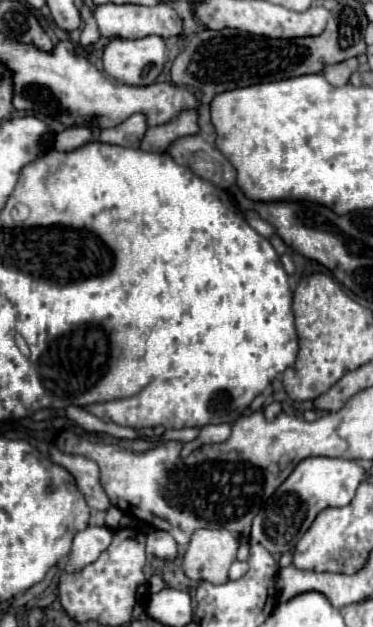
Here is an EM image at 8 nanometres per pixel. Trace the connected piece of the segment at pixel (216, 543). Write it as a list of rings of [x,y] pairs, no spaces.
[[[196,530],[186,554],[184,572],[192,580],[222,584],[228,580],[228,568],[236,560],[238,540],[228,530]]]

